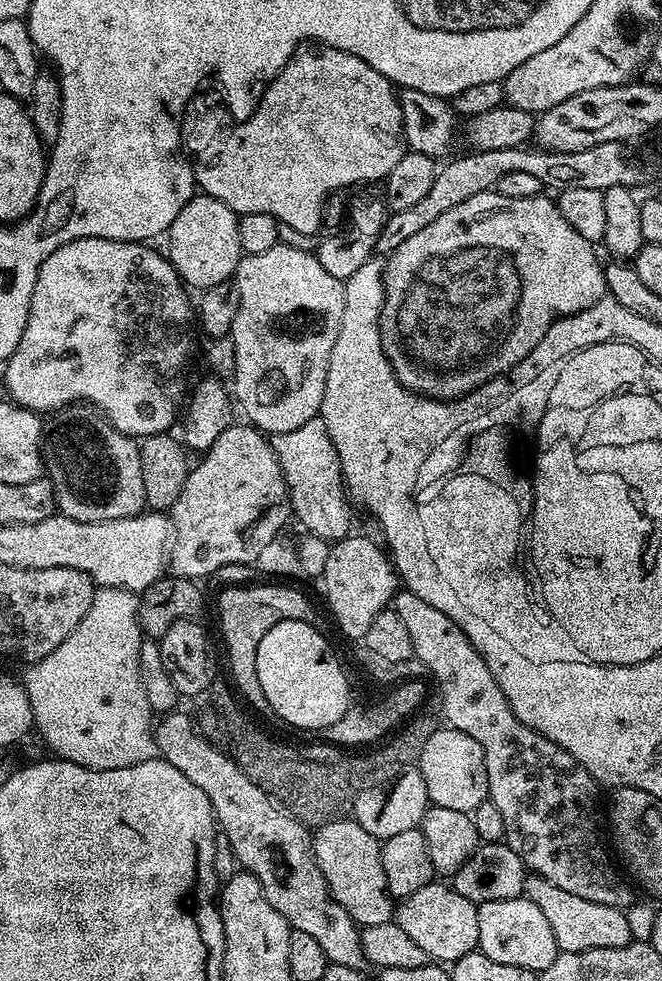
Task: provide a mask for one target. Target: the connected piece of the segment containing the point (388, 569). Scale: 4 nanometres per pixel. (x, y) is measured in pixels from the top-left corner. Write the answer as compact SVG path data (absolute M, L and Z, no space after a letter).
M356 535L343 536L329 547L322 580L328 583L324 596L328 599L333 622L340 627L342 635L360 642L363 641L366 630L370 630L374 618L378 618L378 614L382 614L395 601L398 577L396 565L380 544L376 545L368 536Z

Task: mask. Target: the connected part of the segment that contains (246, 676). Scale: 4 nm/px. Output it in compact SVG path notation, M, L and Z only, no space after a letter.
M248 584L245 588L228 588L220 596L220 636L224 639L224 652L228 655L228 668L232 671L232 680L241 692L243 703L260 708L260 712L268 712L270 702L266 701L266 694L262 694L262 686L258 682L258 642L266 638L267 632L274 630L278 622L306 622L313 623L312 604L296 588L288 584Z

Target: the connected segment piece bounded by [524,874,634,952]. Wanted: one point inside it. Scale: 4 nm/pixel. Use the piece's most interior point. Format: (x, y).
(578, 925)

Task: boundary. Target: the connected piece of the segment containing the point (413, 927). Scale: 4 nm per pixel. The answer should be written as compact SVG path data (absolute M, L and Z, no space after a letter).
M433 882L414 890L414 894L403 897L395 905L394 923L406 930L406 935L421 950L426 950L429 961L455 962L466 954L477 951L478 938L478 905L470 898L462 898L447 883Z

